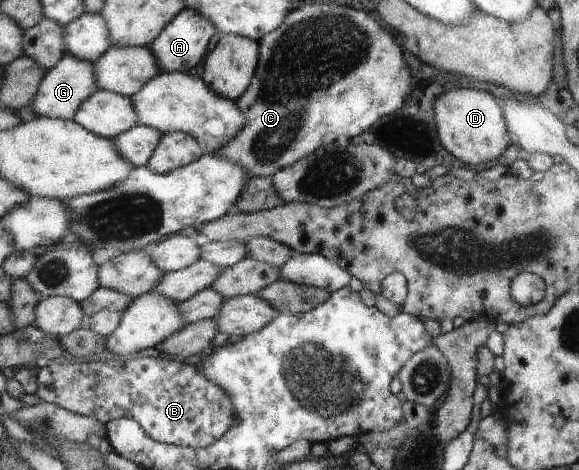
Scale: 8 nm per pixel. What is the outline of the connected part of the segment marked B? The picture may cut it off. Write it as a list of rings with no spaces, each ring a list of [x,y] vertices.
[[[156,353],[148,357],[134,357],[129,361],[115,360],[109,356],[83,359],[67,355],[40,369],[39,386],[36,395],[43,402],[60,405],[82,416],[96,417],[106,425],[119,418],[136,419],[154,440],[174,446],[206,448],[218,442],[234,422],[234,411],[230,399],[226,397],[227,391],[218,387],[218,383],[206,379],[199,365],[187,364],[178,358],[168,361],[164,357],[156,357]]]

